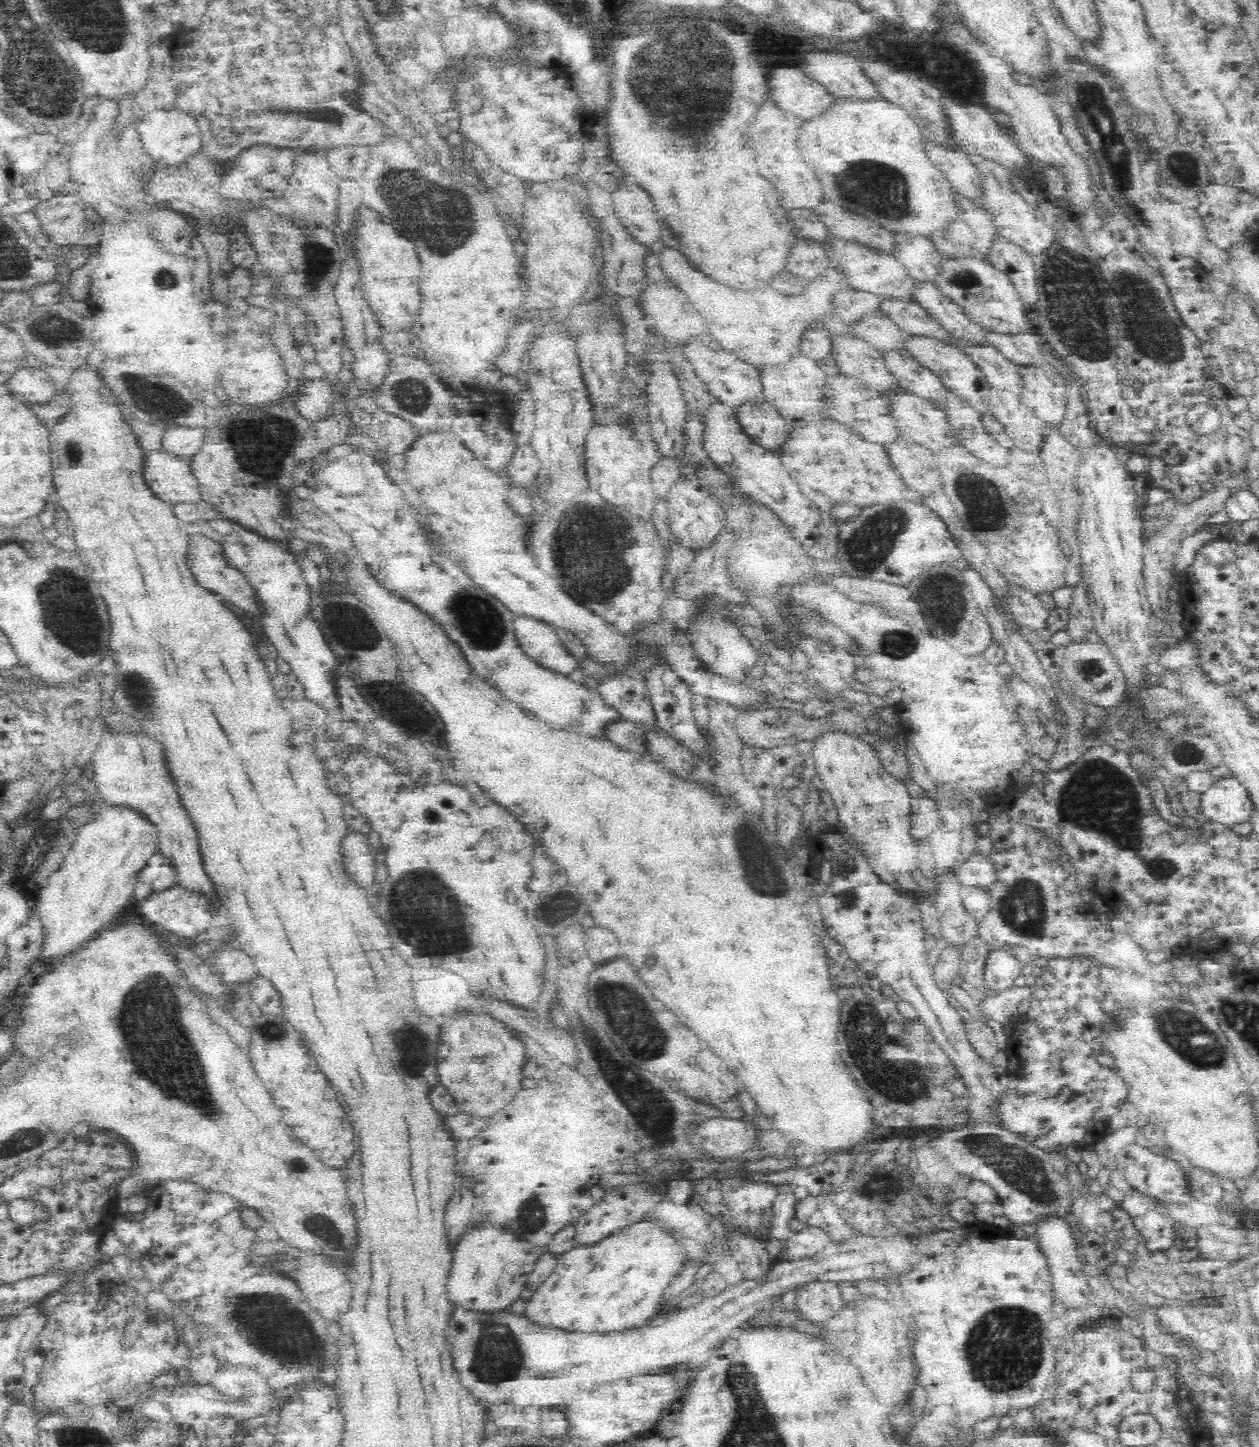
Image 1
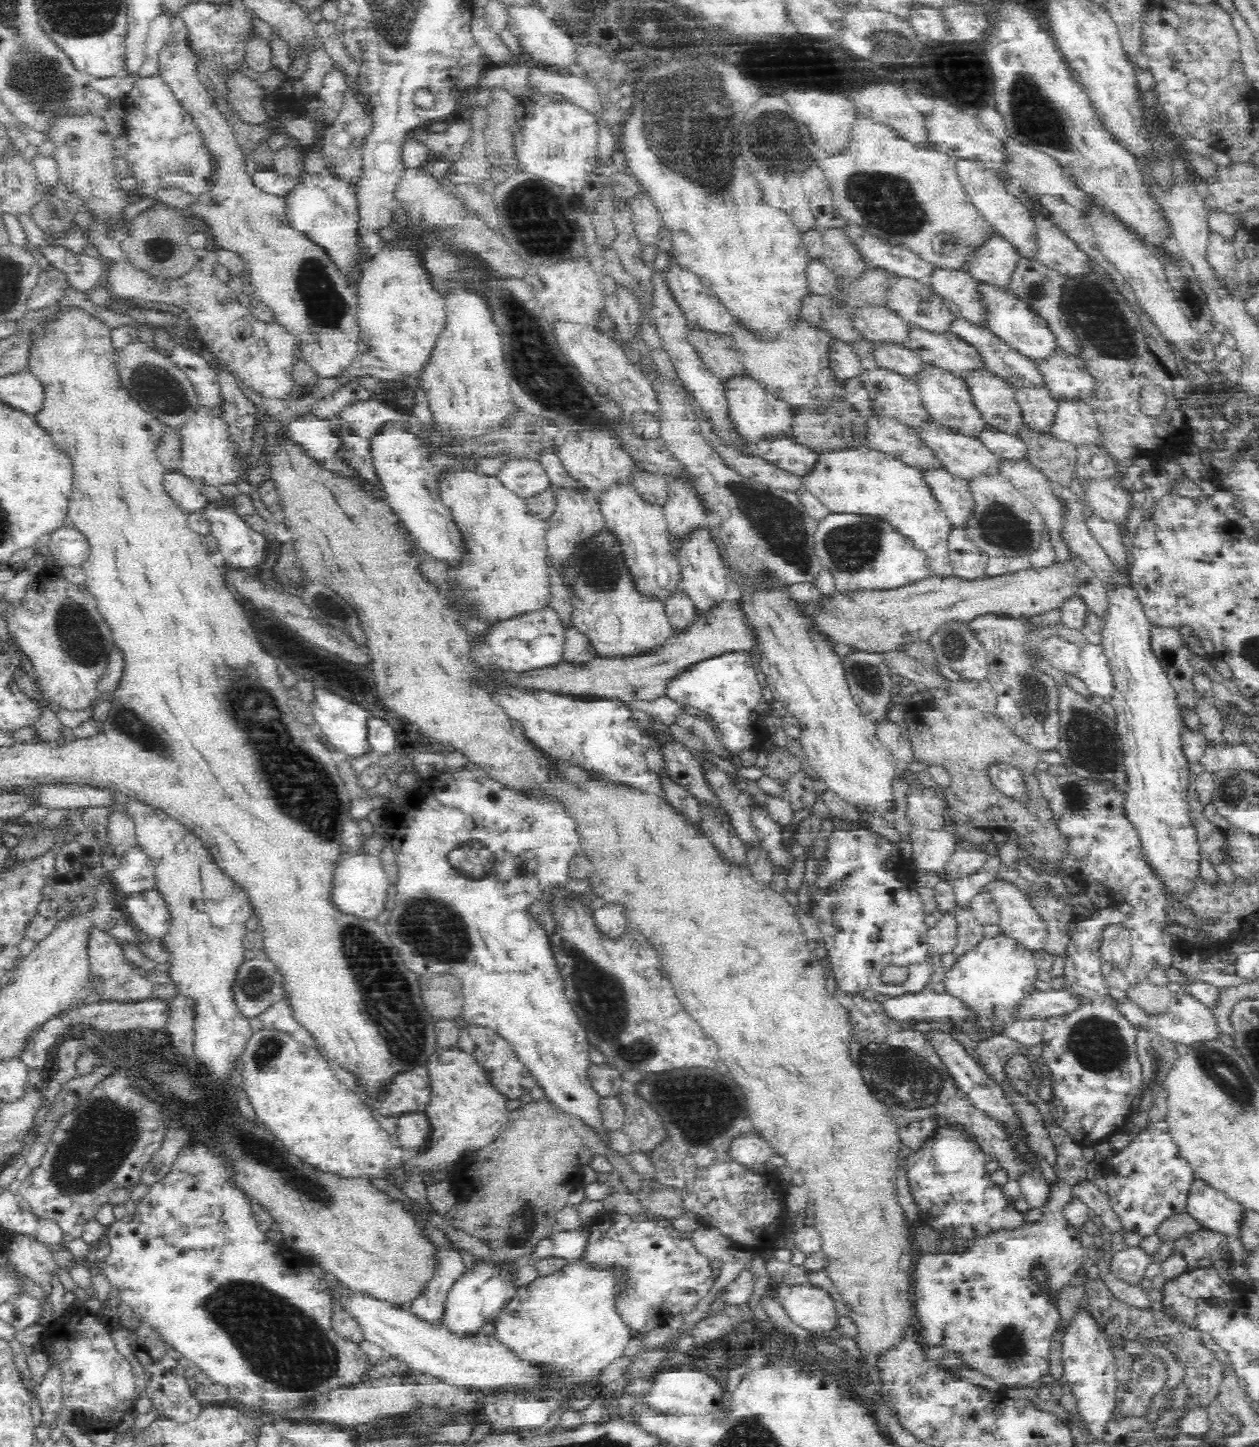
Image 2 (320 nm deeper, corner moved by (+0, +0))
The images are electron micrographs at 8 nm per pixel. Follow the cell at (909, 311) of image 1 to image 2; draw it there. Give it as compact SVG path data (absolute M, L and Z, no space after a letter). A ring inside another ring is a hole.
M908 324L906 347L921 358L923 364L946 369L952 373L984 367L977 350L950 331L934 333Z

